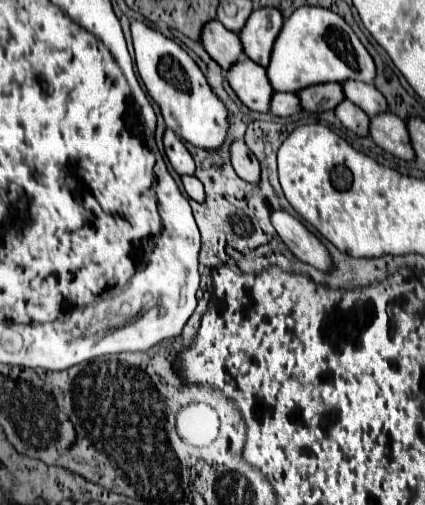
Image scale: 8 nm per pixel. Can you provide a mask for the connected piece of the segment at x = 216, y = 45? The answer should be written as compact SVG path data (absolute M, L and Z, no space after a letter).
M213 20L211 24L207 24L207 28L203 28L203 46L209 52L209 56L223 68L229 70L243 54L243 46L241 40L235 32L227 30L221 22Z

